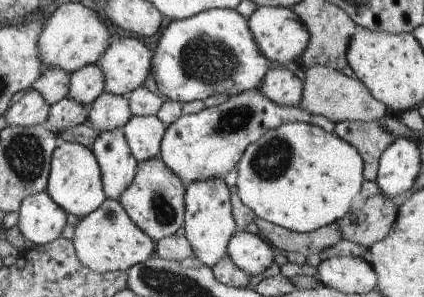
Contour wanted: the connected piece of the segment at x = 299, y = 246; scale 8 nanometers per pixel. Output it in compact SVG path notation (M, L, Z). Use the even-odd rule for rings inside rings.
M256 217L255 224L259 228L258 235L274 248L279 248L287 252L302 253L306 258L311 255L318 255L342 241L341 233L337 229L336 223L331 223L310 233L293 232Z

